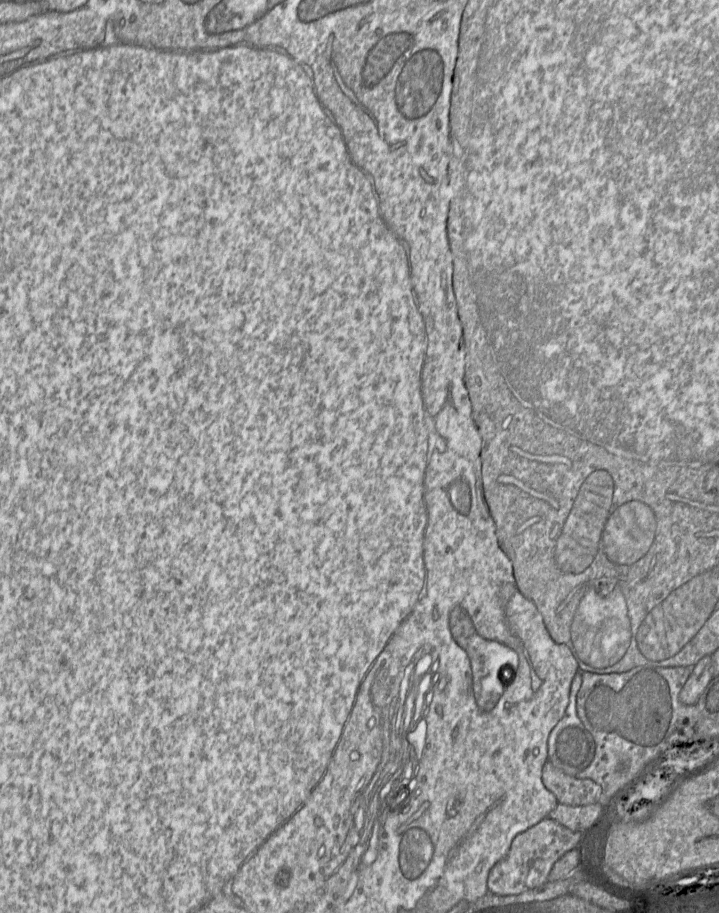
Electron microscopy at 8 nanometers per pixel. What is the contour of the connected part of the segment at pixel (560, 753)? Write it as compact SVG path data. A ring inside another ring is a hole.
M577 672L571 682L569 700L564 716L548 737L548 760L564 773L577 777L595 757L595 743L576 711L577 693L582 674Z

